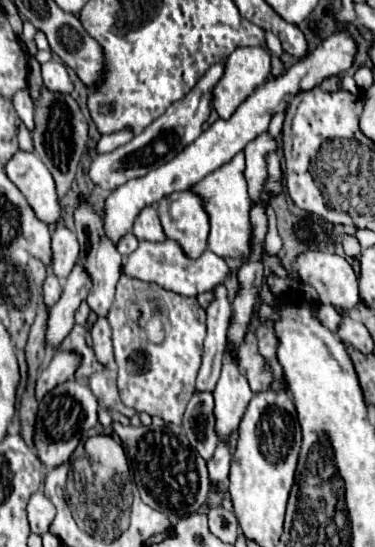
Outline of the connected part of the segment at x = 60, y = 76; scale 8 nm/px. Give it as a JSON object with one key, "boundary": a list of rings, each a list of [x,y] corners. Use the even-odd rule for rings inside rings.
{"boundary":[[[48,61],[42,65],[42,79],[50,91],[60,91],[60,93],[72,91],[72,81],[68,77],[68,71],[58,61]]]}

